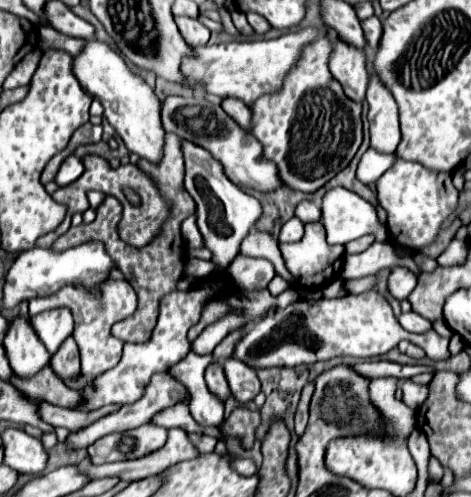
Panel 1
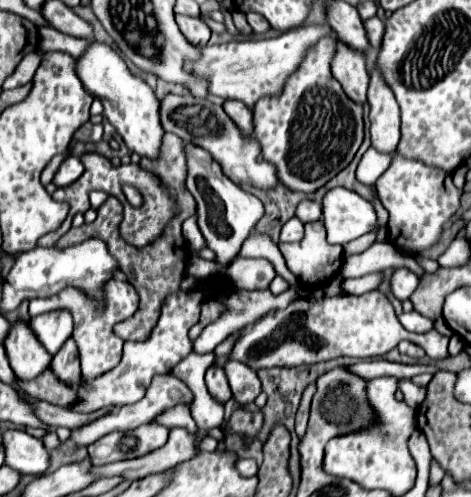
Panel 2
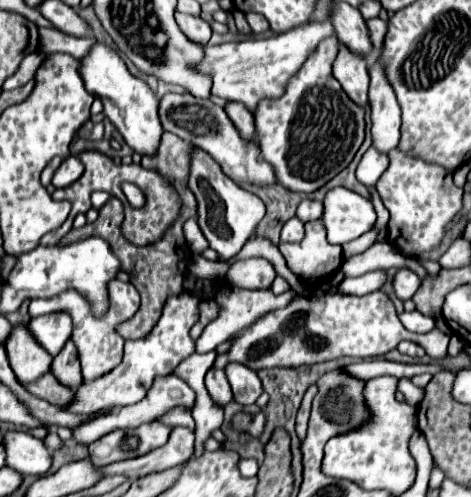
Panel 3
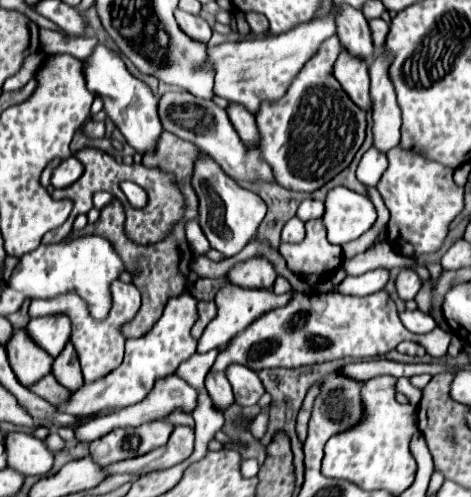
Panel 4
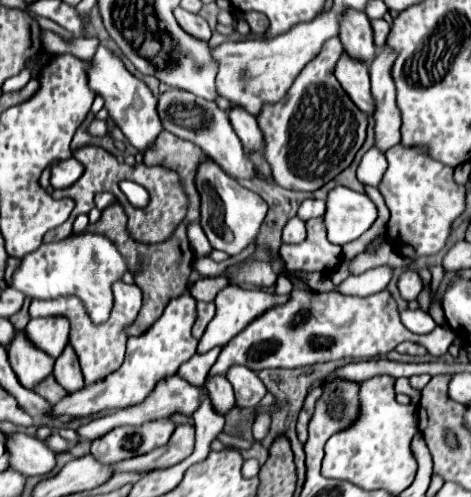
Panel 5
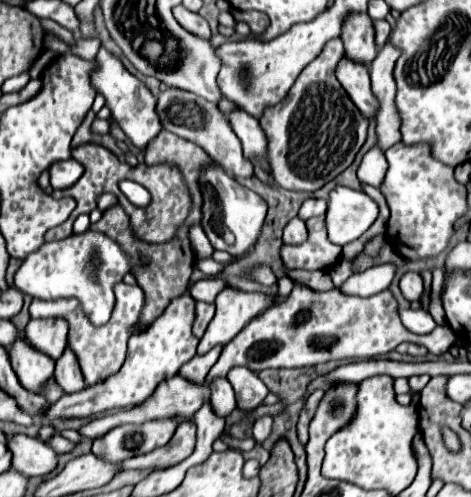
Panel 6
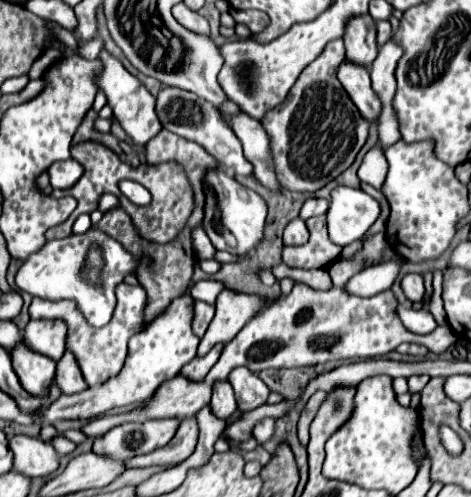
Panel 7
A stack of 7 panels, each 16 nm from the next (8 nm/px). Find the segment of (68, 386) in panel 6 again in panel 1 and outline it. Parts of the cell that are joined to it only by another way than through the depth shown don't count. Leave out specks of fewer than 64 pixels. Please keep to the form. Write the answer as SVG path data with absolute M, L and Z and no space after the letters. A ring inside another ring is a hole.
M72 336L60 346L60 352L56 352L52 356L52 370L56 372L56 376L60 380L78 380L80 376L80 356L78 356L78 348L76 342L72 340Z

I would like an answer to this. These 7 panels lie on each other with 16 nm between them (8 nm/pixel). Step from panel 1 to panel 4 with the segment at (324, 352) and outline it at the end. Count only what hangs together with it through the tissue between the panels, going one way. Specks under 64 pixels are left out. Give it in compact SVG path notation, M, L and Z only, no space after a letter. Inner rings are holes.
M294 290L286 306L274 308L256 318L248 328L230 340L230 344L216 358L212 372L226 372L230 364L242 364L252 370L264 368L298 368L338 358L374 358L394 350L400 342L410 340L426 348L434 358L442 358L454 338L452 330L434 328L428 334L414 334L404 328L398 310L388 292L372 296L344 296L338 290L326 294L312 294Z

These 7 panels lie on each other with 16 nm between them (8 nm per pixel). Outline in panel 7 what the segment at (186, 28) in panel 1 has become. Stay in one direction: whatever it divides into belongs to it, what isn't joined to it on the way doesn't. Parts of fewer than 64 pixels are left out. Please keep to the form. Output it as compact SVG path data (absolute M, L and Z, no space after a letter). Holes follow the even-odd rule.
M184 2L176 4L176 6L172 8L172 14L176 16L176 20L178 20L184 28L188 28L188 30L192 30L192 32L204 32L204 34L210 34L210 28L208 28L206 18L198 16L198 12L192 12Z

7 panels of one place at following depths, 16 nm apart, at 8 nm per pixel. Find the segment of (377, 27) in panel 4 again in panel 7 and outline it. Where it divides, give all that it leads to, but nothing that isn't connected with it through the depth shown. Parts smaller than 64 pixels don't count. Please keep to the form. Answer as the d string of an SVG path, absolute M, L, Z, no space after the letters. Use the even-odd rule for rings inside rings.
M380 20L380 22L376 22L378 24L378 44L382 46L384 42L388 42L390 38L392 38L392 26L390 26L390 22L388 20Z

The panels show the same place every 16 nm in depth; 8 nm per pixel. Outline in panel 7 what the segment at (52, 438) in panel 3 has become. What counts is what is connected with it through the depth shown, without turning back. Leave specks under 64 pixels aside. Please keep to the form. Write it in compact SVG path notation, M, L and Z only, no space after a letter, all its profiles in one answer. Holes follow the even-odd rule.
M56 436L56 438L52 440L52 444L54 444L54 448L56 448L56 452L58 452L60 456L72 454L72 452L76 450L76 444L74 444L74 442L70 442L70 440L68 440L68 438L64 438L64 436Z

